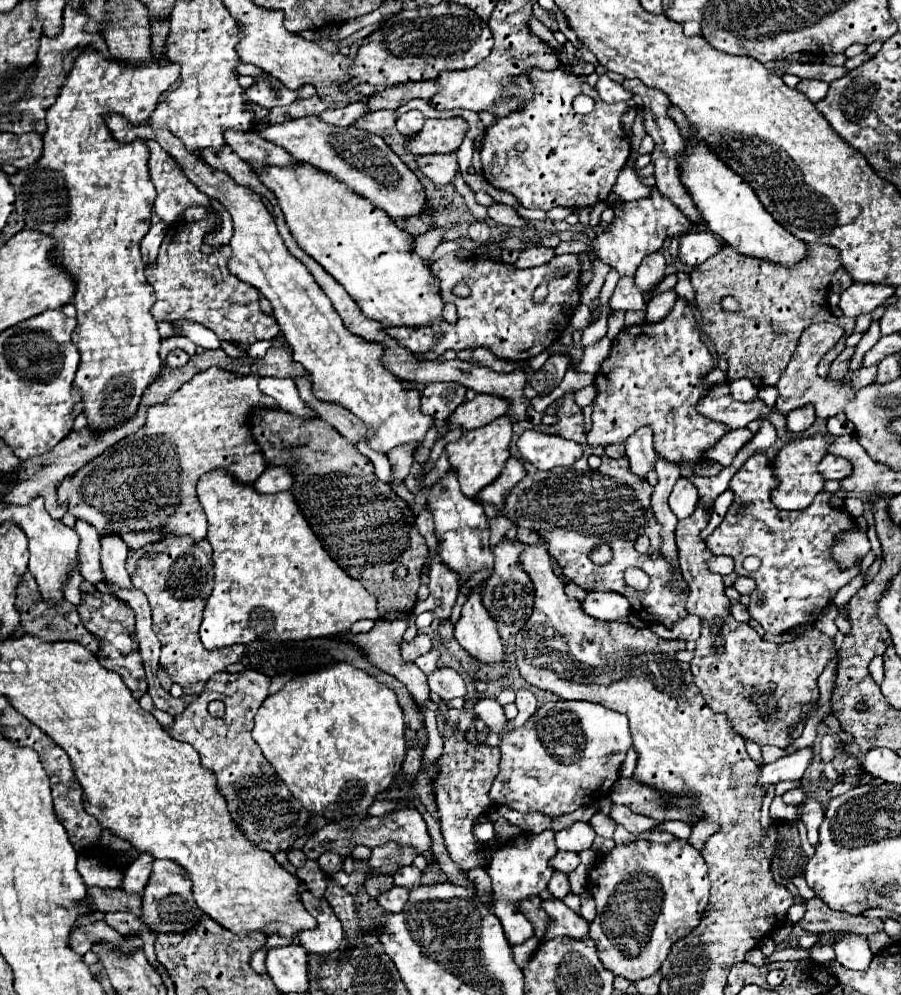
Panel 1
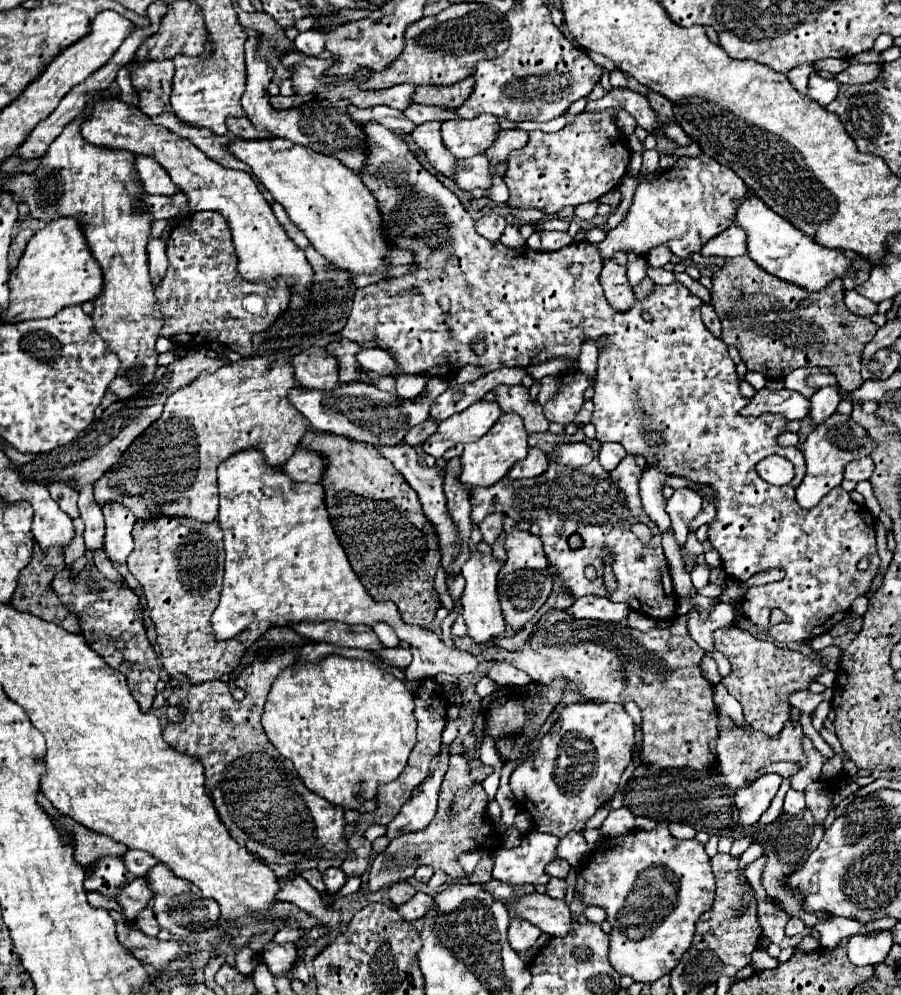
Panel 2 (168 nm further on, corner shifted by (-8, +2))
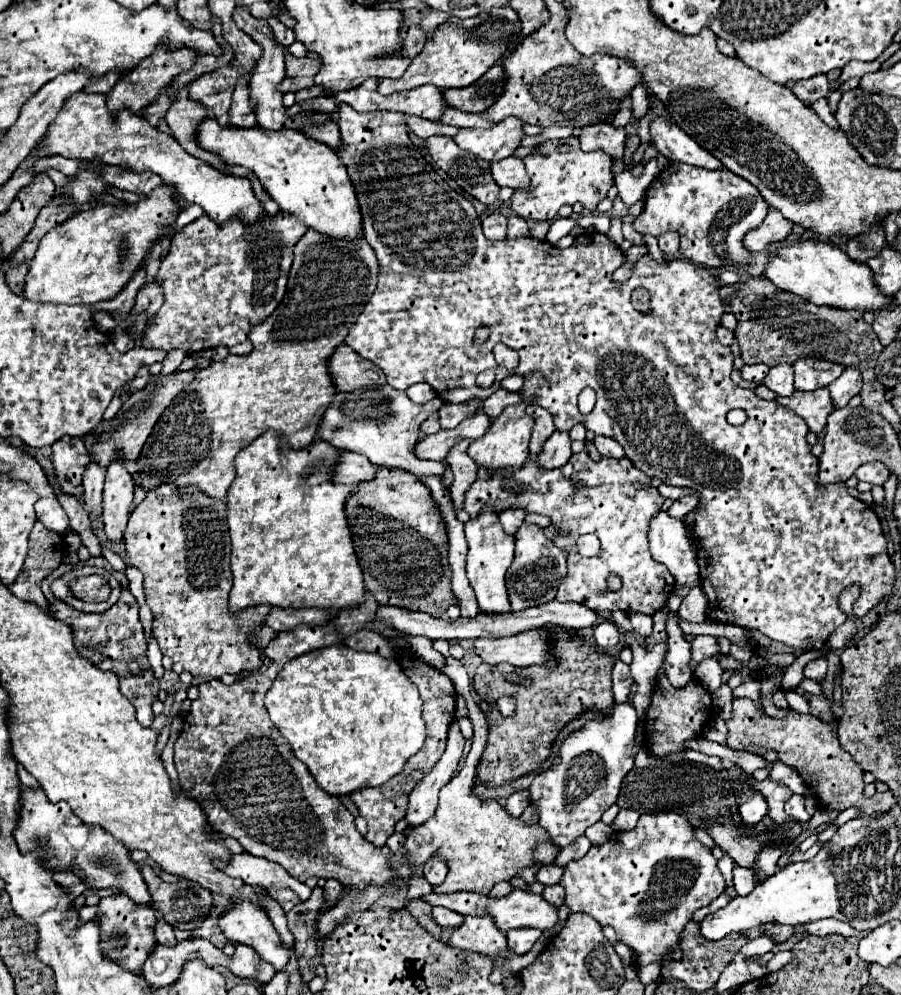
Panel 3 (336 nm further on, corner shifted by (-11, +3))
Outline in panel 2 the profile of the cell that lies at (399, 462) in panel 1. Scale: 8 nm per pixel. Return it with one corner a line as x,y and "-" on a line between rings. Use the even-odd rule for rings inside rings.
424,421
424,423
420,423
420,425
416,425
416,427
412,427
408,433
406,433
406,437
404,437
404,441
408,443
408,445
412,445
412,447
416,447
416,445
422,445
430,435
434,435
436,433
436,423
434,421

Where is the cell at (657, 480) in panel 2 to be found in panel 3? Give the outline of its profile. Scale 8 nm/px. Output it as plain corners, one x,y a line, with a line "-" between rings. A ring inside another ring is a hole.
661,510
651,520
649,546
653,560
665,564
679,586
693,588
699,584
697,552
693,552
689,532
679,518
669,518

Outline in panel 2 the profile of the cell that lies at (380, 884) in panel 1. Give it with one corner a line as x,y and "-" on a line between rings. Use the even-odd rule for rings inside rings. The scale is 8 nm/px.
408,881
394,883
394,885
390,885
390,889
388,889
388,897
390,897
390,901
392,901
394,905
398,905
400,901
410,899
414,893
416,893
416,889
414,889
412,883
408,883

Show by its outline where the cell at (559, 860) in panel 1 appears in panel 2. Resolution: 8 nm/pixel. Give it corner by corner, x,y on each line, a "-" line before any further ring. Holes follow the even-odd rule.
554,859
546,867
546,873
550,873
550,877
562,877
562,879
566,879
568,873
570,873
570,863
564,861
564,859

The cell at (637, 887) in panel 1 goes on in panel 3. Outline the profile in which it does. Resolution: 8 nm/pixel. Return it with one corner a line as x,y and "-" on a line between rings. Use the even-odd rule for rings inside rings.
675,812
641,814
633,830
615,832
605,844
591,846
581,860
569,862
565,866
565,878
561,878
559,884
565,886
567,908
571,912
585,912
599,924
613,926
619,940
635,952
637,966
651,964
659,958
669,960
667,954
679,950
679,934
691,920
693,912
711,904
725,890
725,880
711,850
695,838
693,826
687,824
685,816

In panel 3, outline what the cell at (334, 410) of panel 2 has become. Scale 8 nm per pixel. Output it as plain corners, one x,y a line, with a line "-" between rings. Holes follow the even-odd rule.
389,384
361,388
357,392
339,392
333,404
327,408
317,434
341,450
353,450
365,454
375,466
401,468
419,478
425,476
443,476
443,462
419,460
413,454
413,444
419,440
419,426
427,420
429,414
441,408
441,398
435,396
427,404
415,404
405,392
389,388

